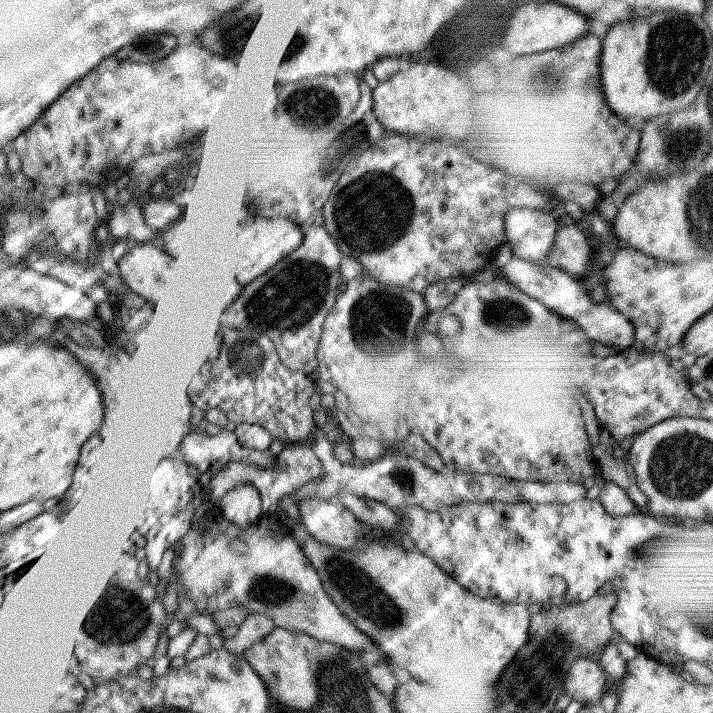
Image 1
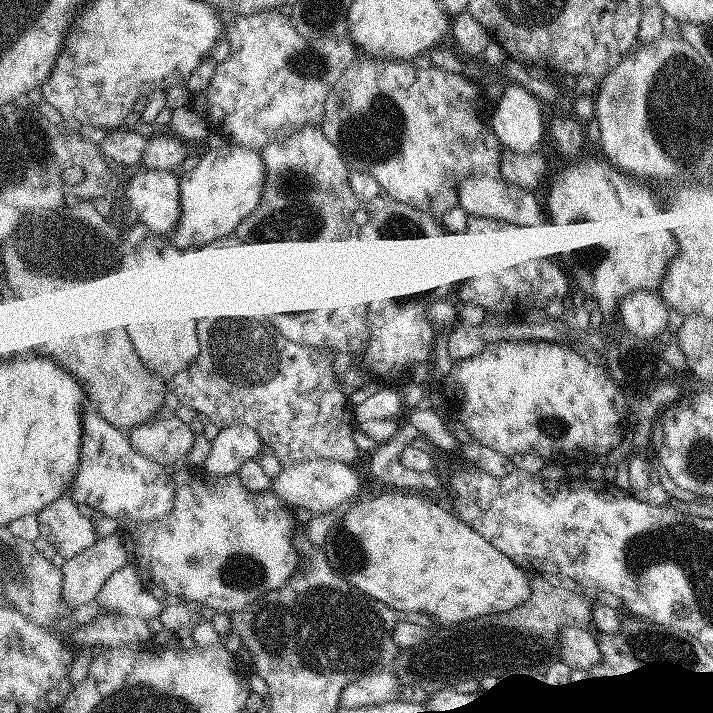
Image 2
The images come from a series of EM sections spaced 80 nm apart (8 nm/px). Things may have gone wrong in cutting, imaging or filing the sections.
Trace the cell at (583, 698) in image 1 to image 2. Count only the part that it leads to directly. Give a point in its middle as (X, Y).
(579, 649)

